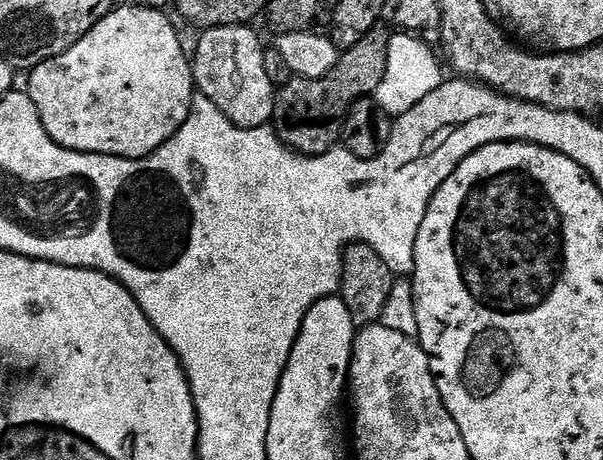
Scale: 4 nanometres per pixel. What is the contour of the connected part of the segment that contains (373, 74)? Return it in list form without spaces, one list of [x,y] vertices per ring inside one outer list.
[[[379,25],[359,45],[344,48],[337,60],[337,67],[327,73],[327,77],[318,79],[292,78],[285,87],[276,92],[273,101],[273,117],[271,126],[279,138],[293,151],[301,155],[322,155],[334,150],[341,143],[341,126],[345,123],[347,113],[358,99],[372,96],[379,89],[379,81],[383,81],[383,73],[387,73],[387,49],[389,48],[390,32],[384,31]]]

